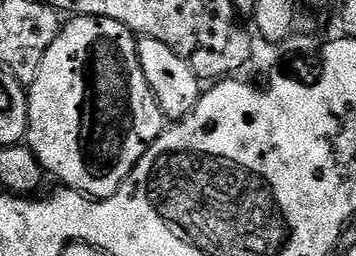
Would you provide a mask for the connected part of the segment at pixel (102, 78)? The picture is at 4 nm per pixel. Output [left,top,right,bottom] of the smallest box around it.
[26,16,166,199]

